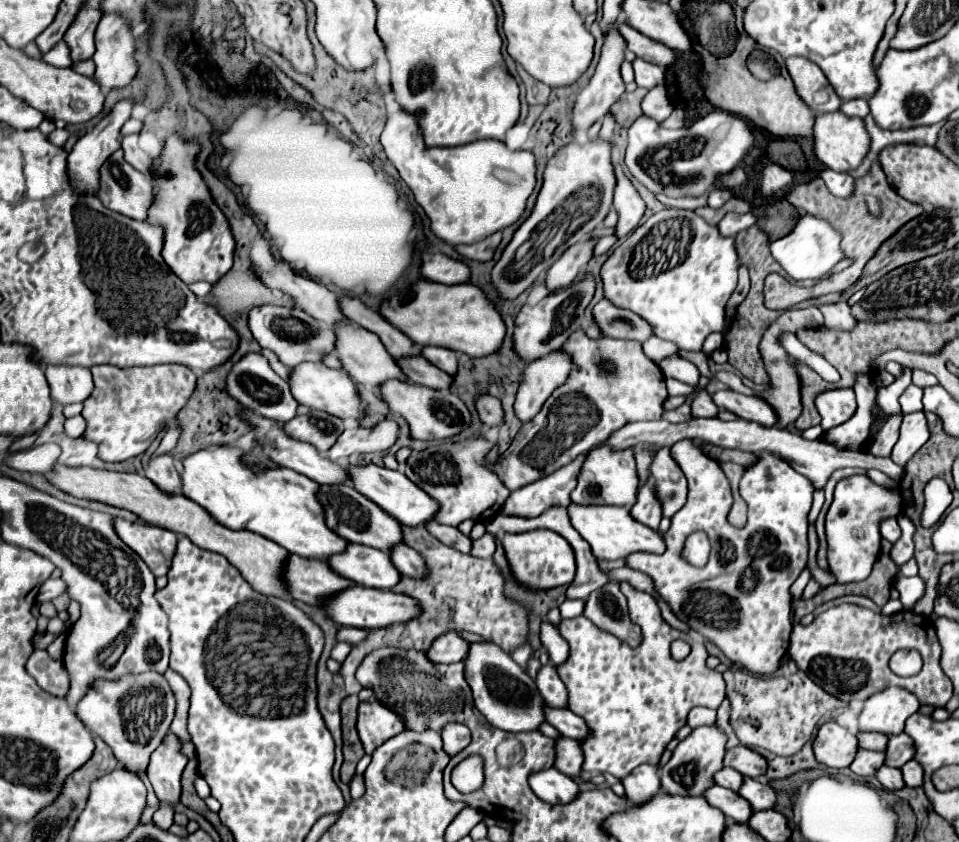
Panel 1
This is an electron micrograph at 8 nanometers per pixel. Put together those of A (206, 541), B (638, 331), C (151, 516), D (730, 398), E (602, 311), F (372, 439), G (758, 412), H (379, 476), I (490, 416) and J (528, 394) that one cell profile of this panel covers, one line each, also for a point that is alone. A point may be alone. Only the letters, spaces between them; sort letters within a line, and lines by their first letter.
A C
B E
D G
F
H
I
J

